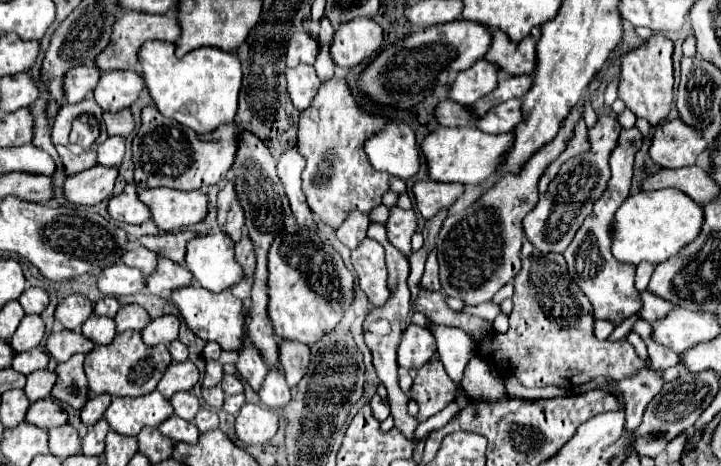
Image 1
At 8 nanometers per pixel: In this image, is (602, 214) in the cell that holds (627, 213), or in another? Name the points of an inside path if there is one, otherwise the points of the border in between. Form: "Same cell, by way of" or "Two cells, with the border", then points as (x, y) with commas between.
Two cells, with the border (630, 195), (622, 202), (622, 205), (614, 214), (613, 224), (610, 228), (610, 236), (612, 237), (610, 248), (613, 257), (618, 262), (636, 266)

